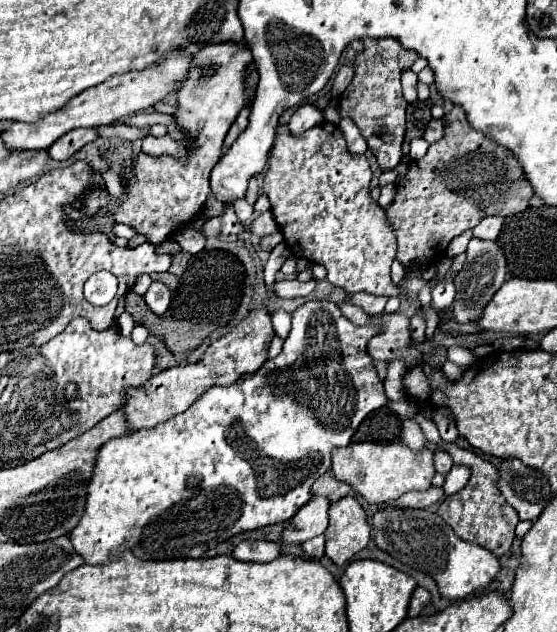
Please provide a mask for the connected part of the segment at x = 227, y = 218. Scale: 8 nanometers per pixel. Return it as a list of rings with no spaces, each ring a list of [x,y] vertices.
[[[229,208],[223,214],[223,224],[221,224],[221,234],[241,234],[245,228],[239,224],[235,212]]]

